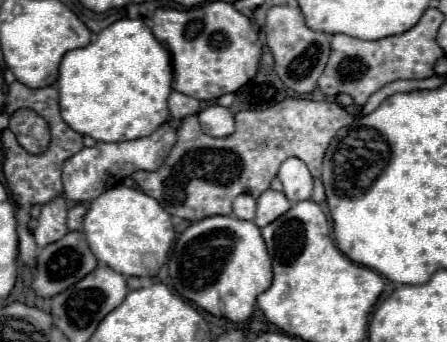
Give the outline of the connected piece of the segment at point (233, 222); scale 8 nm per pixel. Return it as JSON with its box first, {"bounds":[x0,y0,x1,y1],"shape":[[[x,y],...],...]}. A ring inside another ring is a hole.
{"bounds":[169,215,273,323],"shape":[[[213,215],[201,221],[193,221],[177,239],[173,255],[169,259],[169,275],[173,279],[175,291],[195,305],[203,307],[215,317],[227,317],[233,323],[247,321],[255,309],[255,299],[273,281],[271,259],[261,237],[261,229],[253,221],[243,221],[233,215]]]}

